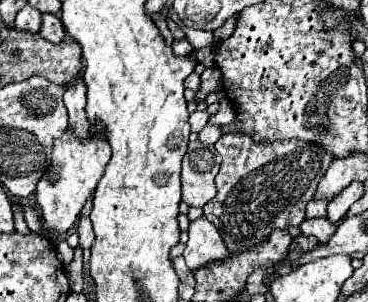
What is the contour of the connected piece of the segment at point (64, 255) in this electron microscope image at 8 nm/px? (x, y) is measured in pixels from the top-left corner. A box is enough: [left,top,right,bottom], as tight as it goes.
[56,241,74,266]

